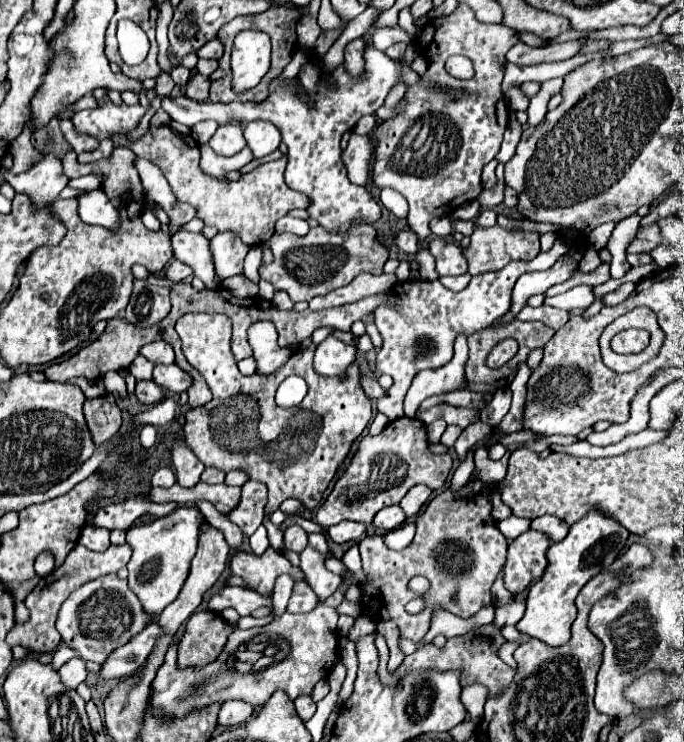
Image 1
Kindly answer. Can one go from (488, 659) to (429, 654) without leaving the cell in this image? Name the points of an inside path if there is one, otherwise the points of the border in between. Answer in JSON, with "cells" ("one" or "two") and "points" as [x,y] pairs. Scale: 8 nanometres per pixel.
{"cells":"one","points":[[461,649]]}

